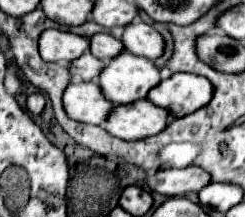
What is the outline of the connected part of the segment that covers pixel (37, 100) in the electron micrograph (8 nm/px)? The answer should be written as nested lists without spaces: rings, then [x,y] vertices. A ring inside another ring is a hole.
[[[33,93],[33,95],[27,97],[27,109],[29,109],[33,115],[41,115],[43,107],[45,107],[45,97],[43,97],[43,93]]]

